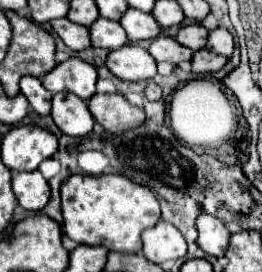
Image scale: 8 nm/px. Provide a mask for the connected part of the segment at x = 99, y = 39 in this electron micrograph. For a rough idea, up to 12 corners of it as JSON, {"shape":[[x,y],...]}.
{"shape":[[100,17],[90,25],[92,47],[112,51],[128,41],[118,21]]}

